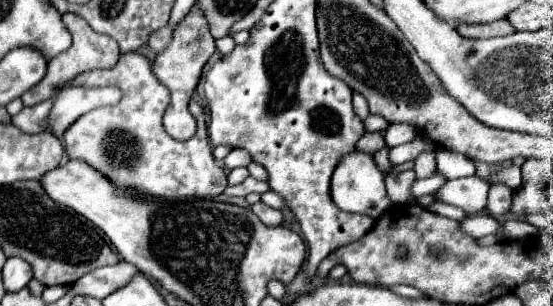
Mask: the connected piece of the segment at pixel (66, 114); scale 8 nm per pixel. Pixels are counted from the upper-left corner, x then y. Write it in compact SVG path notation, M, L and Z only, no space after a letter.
M66 87L56 93L46 131L54 137L62 137L80 115L100 105L114 105L120 97L122 93L116 87Z

